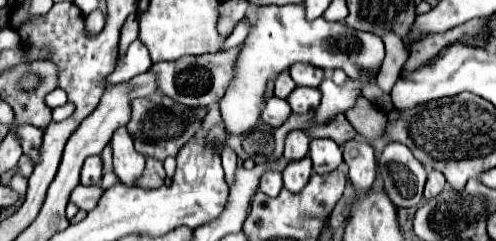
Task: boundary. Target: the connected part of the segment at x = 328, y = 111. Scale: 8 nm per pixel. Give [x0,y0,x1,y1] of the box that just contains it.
[316,75,368,121]

